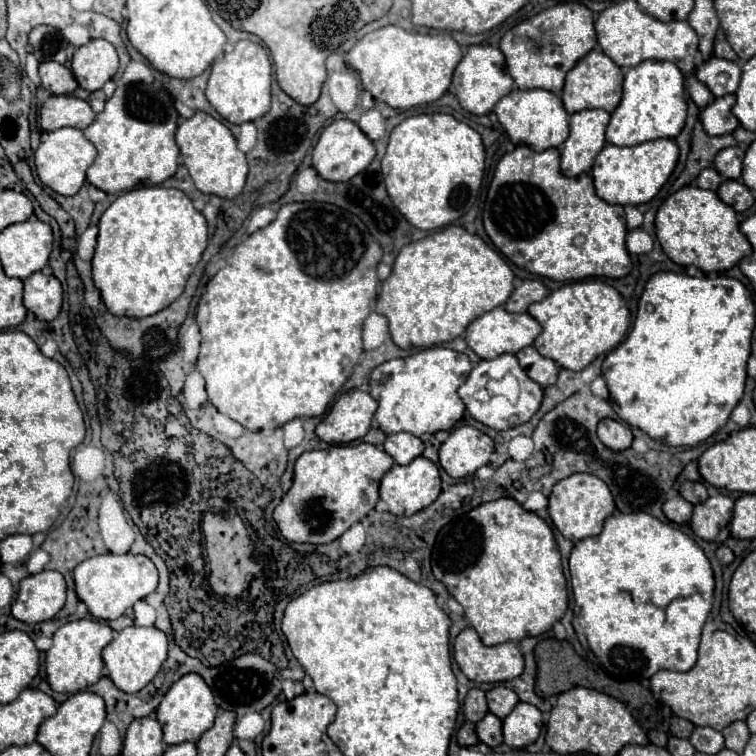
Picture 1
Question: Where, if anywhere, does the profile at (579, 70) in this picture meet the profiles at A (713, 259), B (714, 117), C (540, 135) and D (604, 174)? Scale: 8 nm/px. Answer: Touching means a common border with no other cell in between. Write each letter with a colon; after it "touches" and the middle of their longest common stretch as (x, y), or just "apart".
A: apart
B: apart
C: touches (563, 105)
D: apart

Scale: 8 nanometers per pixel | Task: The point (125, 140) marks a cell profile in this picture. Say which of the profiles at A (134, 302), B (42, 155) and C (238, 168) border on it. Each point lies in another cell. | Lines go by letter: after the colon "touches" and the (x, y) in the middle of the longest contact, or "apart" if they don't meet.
A: touches (139, 187)
B: touches (95, 155)
C: touches (176, 142)

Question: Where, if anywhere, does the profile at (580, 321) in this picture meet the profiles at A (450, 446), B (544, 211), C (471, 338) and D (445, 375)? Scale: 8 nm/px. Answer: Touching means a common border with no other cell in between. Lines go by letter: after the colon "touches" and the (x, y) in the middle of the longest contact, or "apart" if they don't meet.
A: apart
B: touches (584, 279)
C: touches (538, 323)
D: apart

